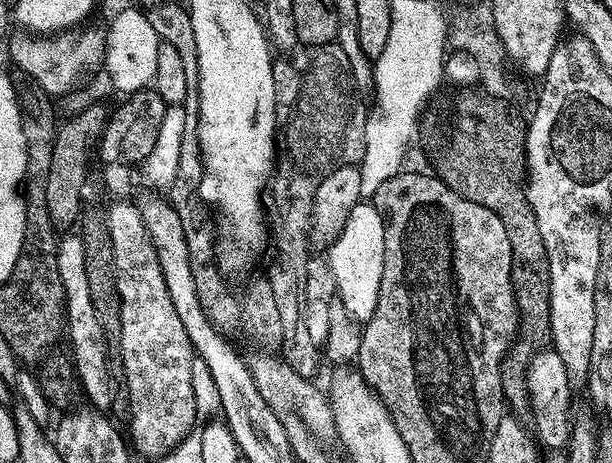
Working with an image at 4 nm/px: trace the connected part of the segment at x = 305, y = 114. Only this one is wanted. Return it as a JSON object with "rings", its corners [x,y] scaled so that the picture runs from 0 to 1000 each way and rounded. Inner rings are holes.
{"rings":[[[541,91],[526,102],[498,102],[497,106],[487,108],[484,117],[472,123],[459,123],[448,134],[446,140],[446,173],[449,175],[449,227],[453,229],[453,281],[449,285],[449,359],[446,376],[443,380],[443,415],[446,413],[446,482],[443,473],[443,486],[454,497],[453,499],[453,525],[459,533],[485,533],[485,542],[466,542],[459,551],[459,559],[466,568],[492,568],[487,577],[472,579],[469,570],[459,568],[454,577],[446,577],[441,585],[436,585],[436,600],[448,626],[449,652],[454,659],[459,654],[459,646],[479,646],[479,680],[495,680],[495,631],[502,620],[500,596],[505,577],[498,566],[505,559],[505,538],[502,525],[508,521],[508,492],[513,488],[511,477],[511,449],[518,434],[518,410],[525,393],[544,376],[544,371],[554,367],[557,361],[575,361],[588,354],[593,330],[596,328],[596,272],[603,259],[600,238],[596,240],[596,222],[590,216],[590,197],[583,190],[587,179],[585,162],[574,149],[574,132],[567,132],[567,114],[560,114],[560,106],[552,93]],[[479,603],[485,603],[485,620],[479,620],[479,629],[466,629],[466,620],[472,620],[472,611],[479,611]]]}

